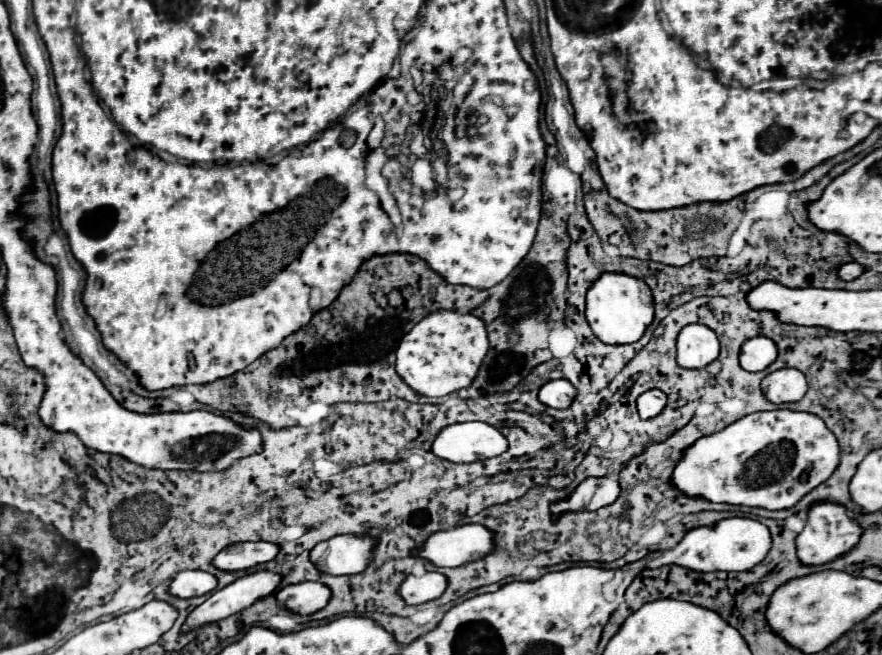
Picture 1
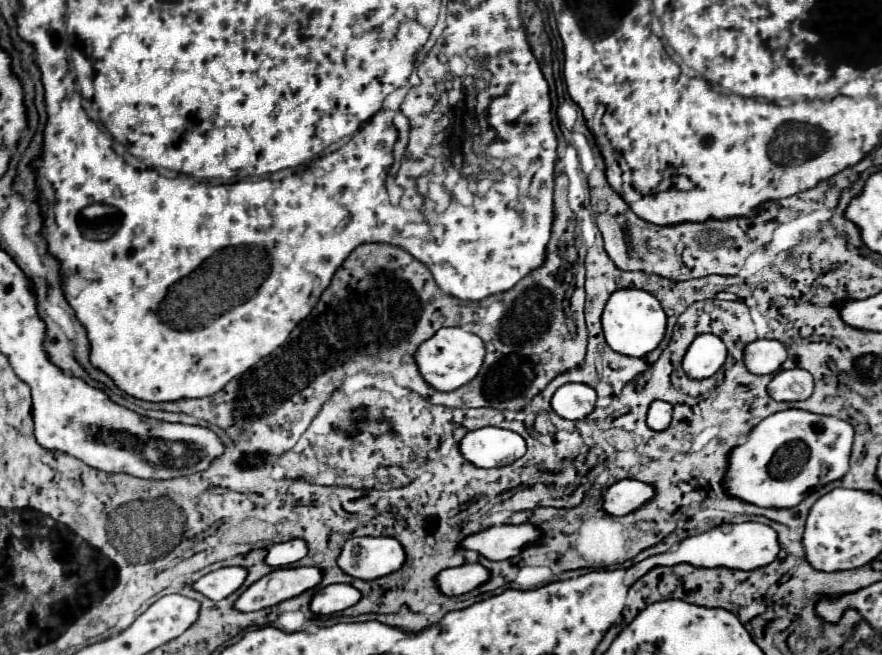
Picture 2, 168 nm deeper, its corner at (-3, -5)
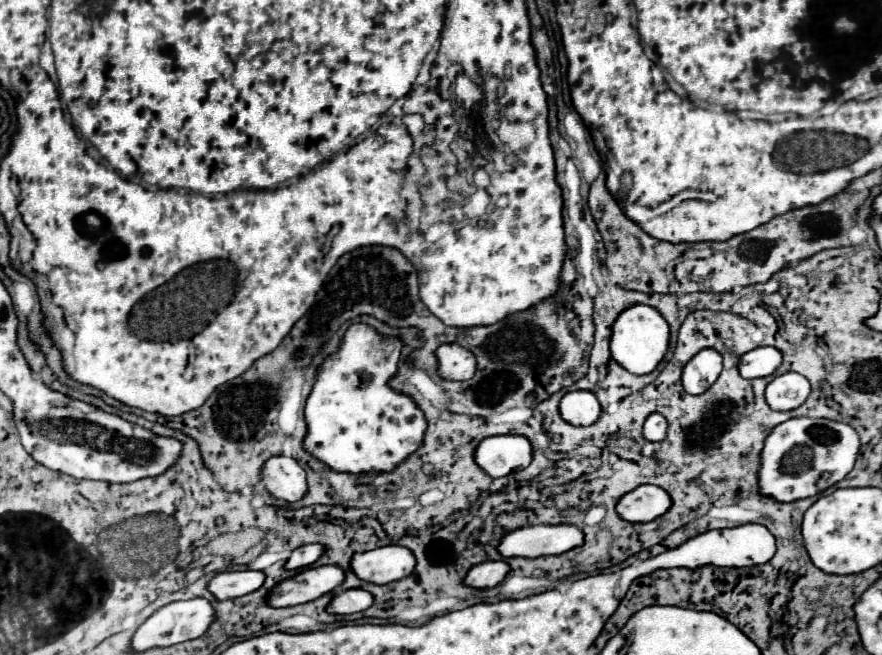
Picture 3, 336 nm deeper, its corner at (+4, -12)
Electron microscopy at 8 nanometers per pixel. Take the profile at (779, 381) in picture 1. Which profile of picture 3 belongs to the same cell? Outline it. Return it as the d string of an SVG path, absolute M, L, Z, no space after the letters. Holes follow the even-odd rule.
M789 372L775 376L767 388L765 398L771 410L793 410L799 408L809 396L809 382L805 376Z

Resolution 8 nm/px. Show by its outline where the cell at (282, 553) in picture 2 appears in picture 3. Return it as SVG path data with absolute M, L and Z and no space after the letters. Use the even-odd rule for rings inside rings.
M305 544L305 546L299 546L291 552L289 560L285 562L285 568L287 570L299 570L299 568L305 568L305 566L311 566L319 556L321 556L323 548L321 544Z

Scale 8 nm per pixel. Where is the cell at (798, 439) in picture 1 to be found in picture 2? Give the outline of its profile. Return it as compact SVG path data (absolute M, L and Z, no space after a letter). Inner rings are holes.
M786 409L766 417L752 429L746 443L730 455L726 493L758 507L796 507L810 491L824 487L848 473L854 427L832 415L816 415L802 409Z

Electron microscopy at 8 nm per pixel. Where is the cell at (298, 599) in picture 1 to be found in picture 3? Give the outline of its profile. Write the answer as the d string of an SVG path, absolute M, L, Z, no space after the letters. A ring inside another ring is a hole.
M343 590L327 604L329 614L351 614L367 610L373 604L373 596L365 590Z

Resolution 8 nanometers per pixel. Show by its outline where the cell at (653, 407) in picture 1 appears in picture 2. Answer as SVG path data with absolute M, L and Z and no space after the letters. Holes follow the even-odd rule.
M654 401L648 411L648 427L654 431L664 431L672 421L672 405L666 401Z

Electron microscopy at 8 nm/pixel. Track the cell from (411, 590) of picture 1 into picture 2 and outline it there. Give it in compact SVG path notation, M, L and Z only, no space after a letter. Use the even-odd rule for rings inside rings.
M464 563L460 567L444 569L438 575L438 587L444 595L462 595L468 593L490 579L490 569L480 563Z

